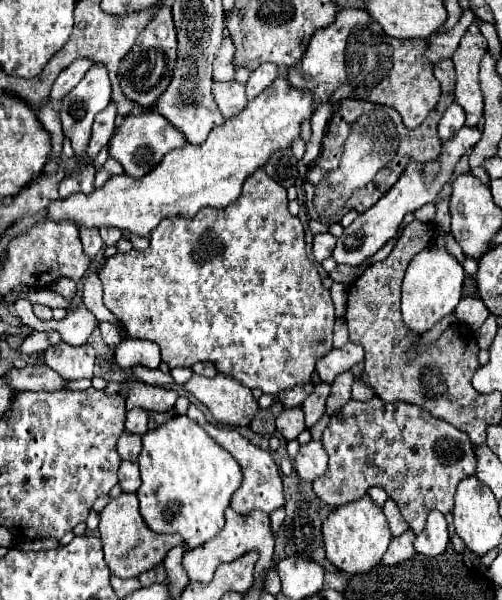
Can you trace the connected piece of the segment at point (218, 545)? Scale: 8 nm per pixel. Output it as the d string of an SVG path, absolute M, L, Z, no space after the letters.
M227 508L225 518L227 518L227 522L225 522L225 528L221 530L221 534L217 534L215 538L211 538L203 546L197 546L193 552L183 556L183 568L189 576L189 582L207 584L213 578L219 564L233 562L233 560L249 554L249 552L257 552L259 560L255 564L255 582L261 584L263 572L273 562L273 546L275 546L275 536L273 536L273 530L271 530L269 516L265 512L253 512L251 516L241 516L233 508Z

